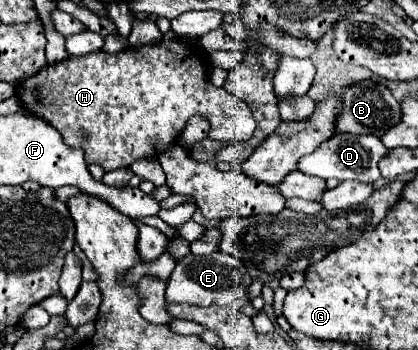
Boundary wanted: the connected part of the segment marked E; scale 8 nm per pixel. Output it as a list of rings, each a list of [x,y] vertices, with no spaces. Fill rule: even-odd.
[[[212,253],[212,255],[186,255],[176,261],[176,269],[172,271],[166,287],[166,301],[168,303],[186,303],[186,305],[200,305],[200,307],[232,307],[236,301],[236,309],[244,309],[250,305],[246,297],[246,289],[252,283],[244,263],[228,253]]]

